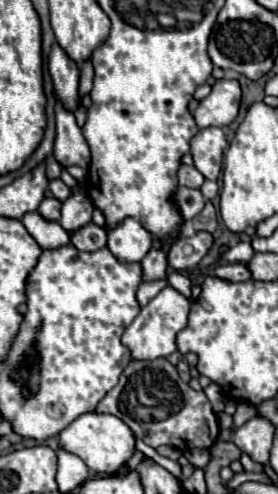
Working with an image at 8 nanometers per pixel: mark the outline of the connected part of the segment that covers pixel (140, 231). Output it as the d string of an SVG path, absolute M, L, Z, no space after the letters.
M124 218L116 228L108 230L108 248L122 262L140 262L152 246L152 234L136 218Z

